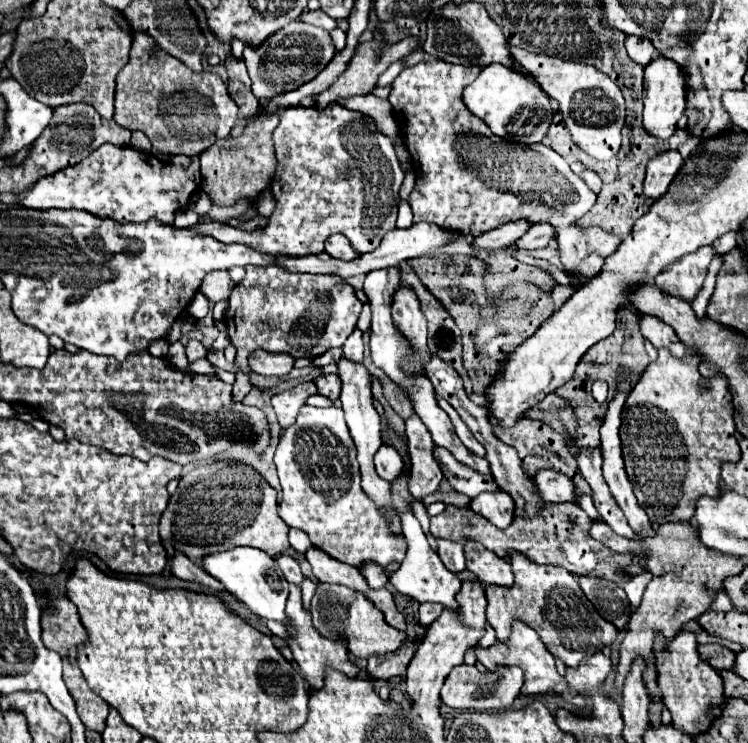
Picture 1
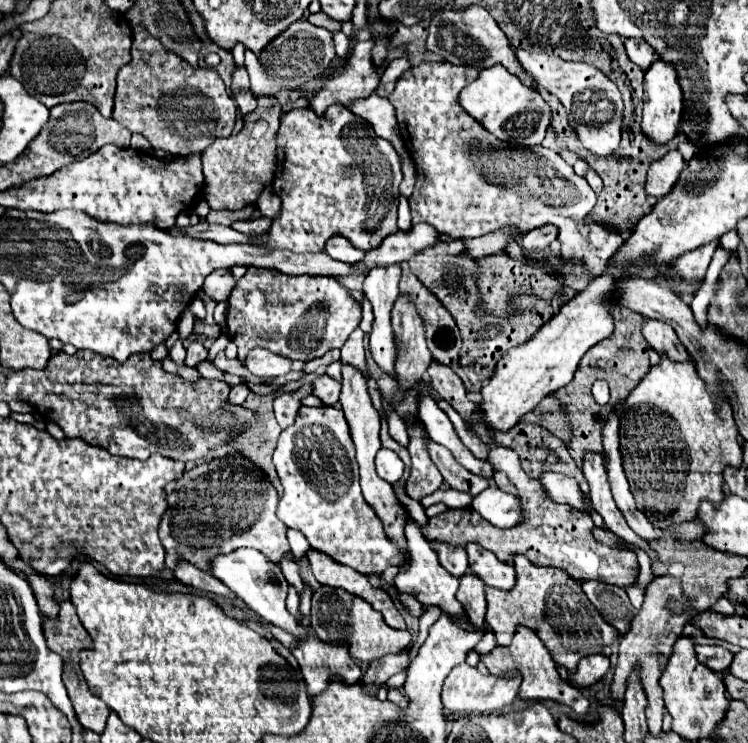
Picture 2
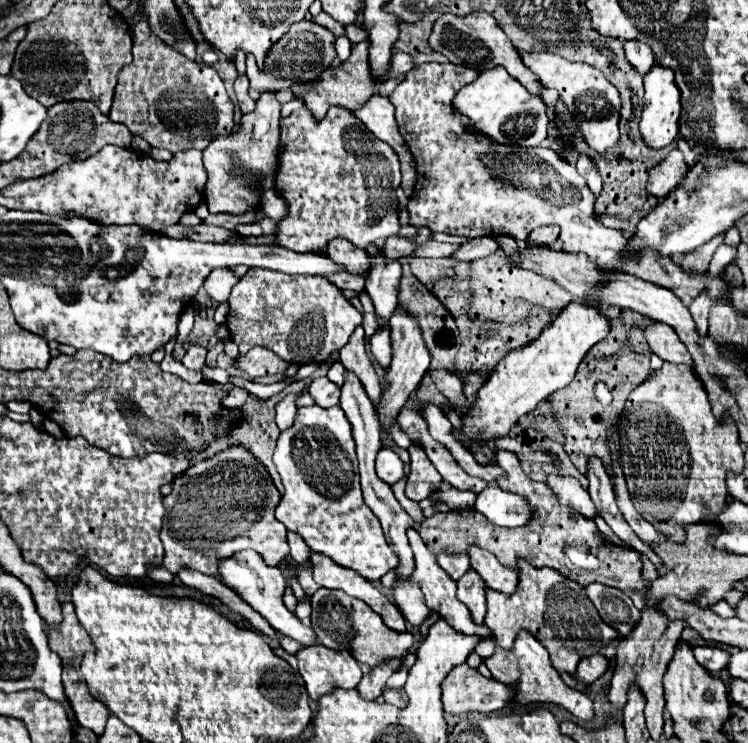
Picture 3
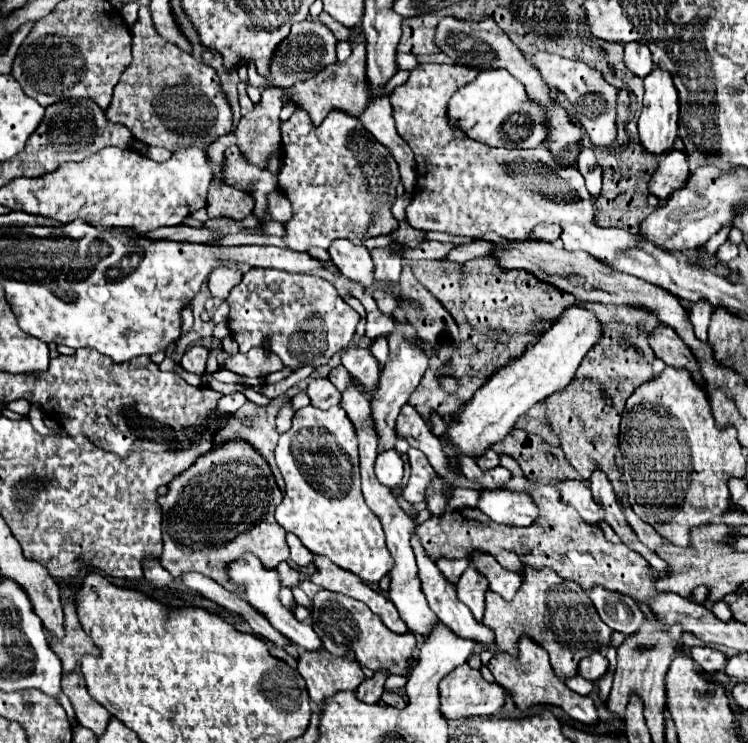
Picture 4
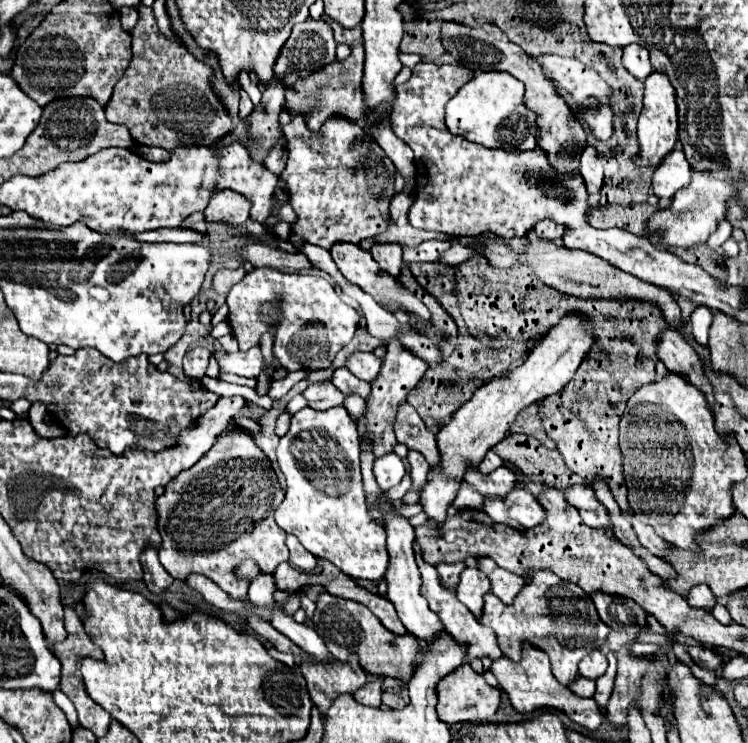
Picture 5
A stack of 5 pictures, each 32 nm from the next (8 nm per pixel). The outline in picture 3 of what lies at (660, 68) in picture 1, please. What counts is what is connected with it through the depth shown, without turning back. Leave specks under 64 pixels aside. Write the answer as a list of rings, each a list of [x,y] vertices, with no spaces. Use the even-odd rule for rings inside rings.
[[[654,64],[652,70],[644,76],[644,110],[640,120],[640,134],[644,142],[652,148],[668,146],[674,138],[678,138],[678,120],[680,120],[680,90],[674,82],[672,68],[664,68],[662,64]]]

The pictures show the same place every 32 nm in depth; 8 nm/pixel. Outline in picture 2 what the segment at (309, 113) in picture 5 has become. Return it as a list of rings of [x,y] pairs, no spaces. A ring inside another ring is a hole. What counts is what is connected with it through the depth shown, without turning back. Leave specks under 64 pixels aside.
[[[368,40],[368,42],[358,42],[358,44],[354,46],[354,50],[352,50],[352,54],[350,54],[350,58],[348,58],[344,70],[338,72],[338,74],[334,74],[332,80],[326,84],[326,88],[322,88],[318,94],[312,94],[312,98],[310,98],[310,108],[312,108],[316,114],[324,114],[324,110],[326,110],[330,104],[344,104],[344,106],[348,106],[348,104],[350,104],[352,100],[356,100],[356,98],[366,98],[366,96],[370,96],[370,94],[378,88],[380,74],[388,68],[388,64],[390,64],[394,58],[398,58],[398,56],[402,56],[402,54],[408,54],[406,44],[402,44],[402,46],[398,46],[398,48],[388,48],[388,60],[384,60],[384,68],[376,68],[376,64],[372,64],[372,40]]]

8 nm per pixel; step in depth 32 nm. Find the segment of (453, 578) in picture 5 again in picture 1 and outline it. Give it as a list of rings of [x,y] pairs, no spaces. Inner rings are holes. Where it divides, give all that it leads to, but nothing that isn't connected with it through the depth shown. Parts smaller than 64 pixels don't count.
[[[436,540],[436,550],[440,560],[444,562],[444,566],[450,572],[460,572],[464,570],[464,552],[462,552],[462,544],[454,542],[454,540]]]

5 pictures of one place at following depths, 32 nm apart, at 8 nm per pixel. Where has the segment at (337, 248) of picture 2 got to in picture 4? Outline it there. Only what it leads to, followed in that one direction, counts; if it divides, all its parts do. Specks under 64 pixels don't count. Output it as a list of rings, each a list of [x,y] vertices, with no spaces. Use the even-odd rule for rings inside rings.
[[[334,240],[328,248],[328,254],[332,262],[338,266],[338,270],[346,274],[350,280],[360,282],[364,288],[370,288],[374,284],[374,262],[364,246],[354,246],[348,240]]]

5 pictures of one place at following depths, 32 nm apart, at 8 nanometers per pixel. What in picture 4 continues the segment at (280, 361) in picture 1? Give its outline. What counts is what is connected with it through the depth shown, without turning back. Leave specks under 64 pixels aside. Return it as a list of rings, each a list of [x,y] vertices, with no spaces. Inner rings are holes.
[[[252,348],[246,354],[236,354],[230,356],[226,360],[226,368],[242,374],[242,376],[250,376],[250,378],[262,378],[266,374],[278,372],[284,368],[284,364],[280,362],[280,358],[272,352],[264,352],[264,348]]]

